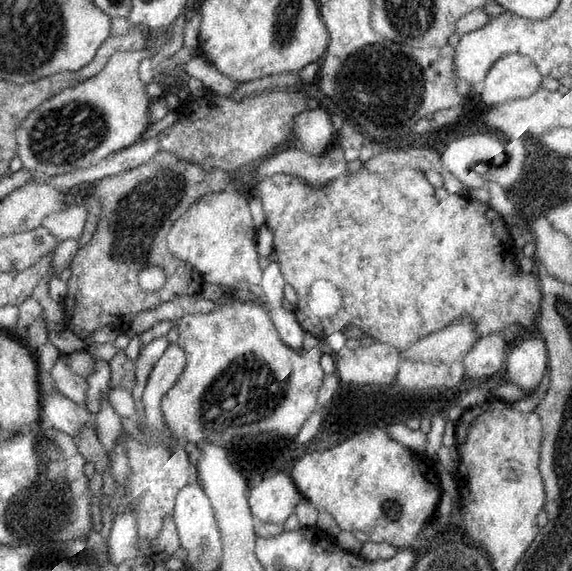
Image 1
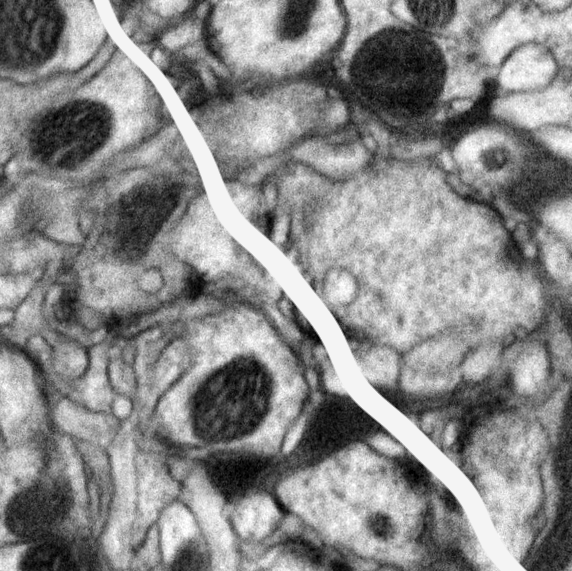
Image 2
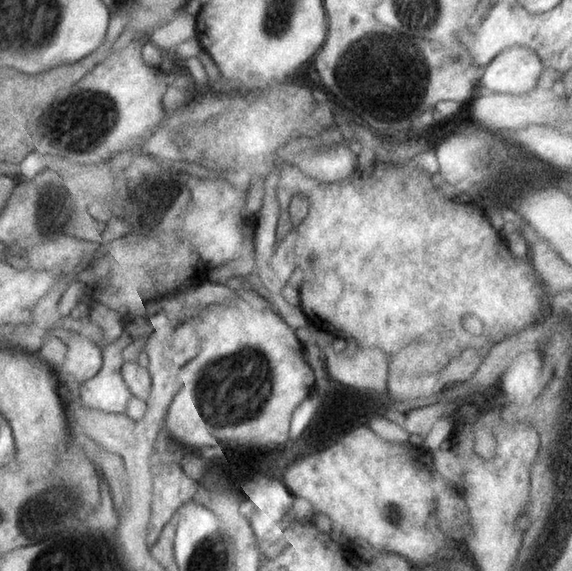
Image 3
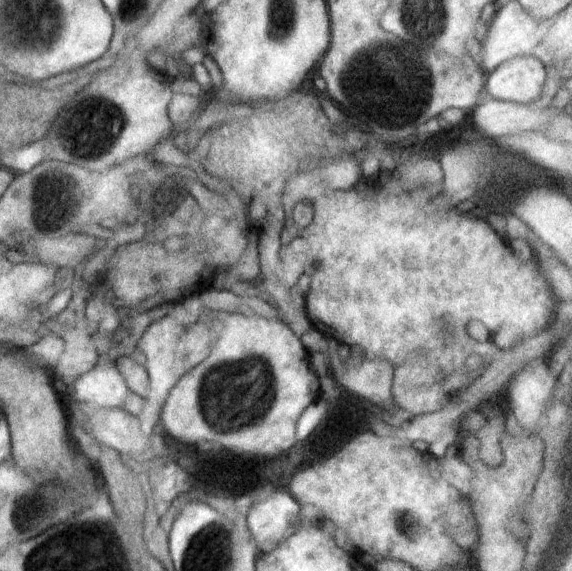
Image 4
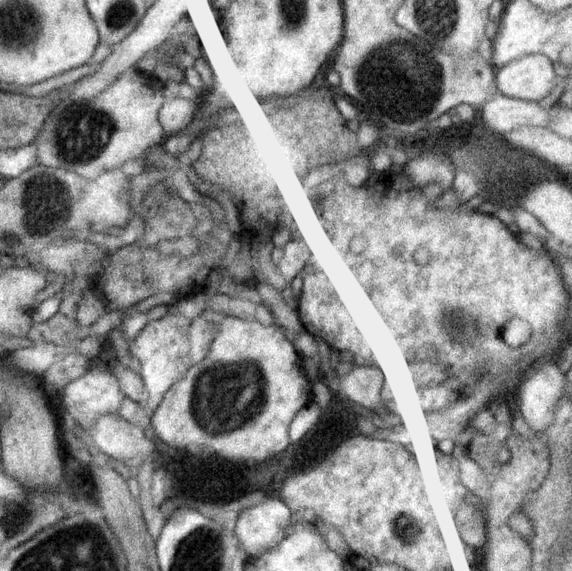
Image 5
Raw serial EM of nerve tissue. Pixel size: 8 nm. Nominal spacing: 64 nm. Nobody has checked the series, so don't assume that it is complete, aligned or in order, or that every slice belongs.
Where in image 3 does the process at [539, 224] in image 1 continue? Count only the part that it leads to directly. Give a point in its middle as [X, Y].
[556, 278]

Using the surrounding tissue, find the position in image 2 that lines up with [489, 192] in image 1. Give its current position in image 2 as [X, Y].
[491, 192]

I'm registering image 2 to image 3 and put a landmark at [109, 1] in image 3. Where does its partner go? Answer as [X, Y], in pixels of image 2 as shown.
[119, 3]

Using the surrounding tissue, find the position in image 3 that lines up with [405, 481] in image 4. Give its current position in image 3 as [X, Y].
[400, 475]

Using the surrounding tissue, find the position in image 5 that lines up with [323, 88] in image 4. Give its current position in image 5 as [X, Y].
[336, 82]

